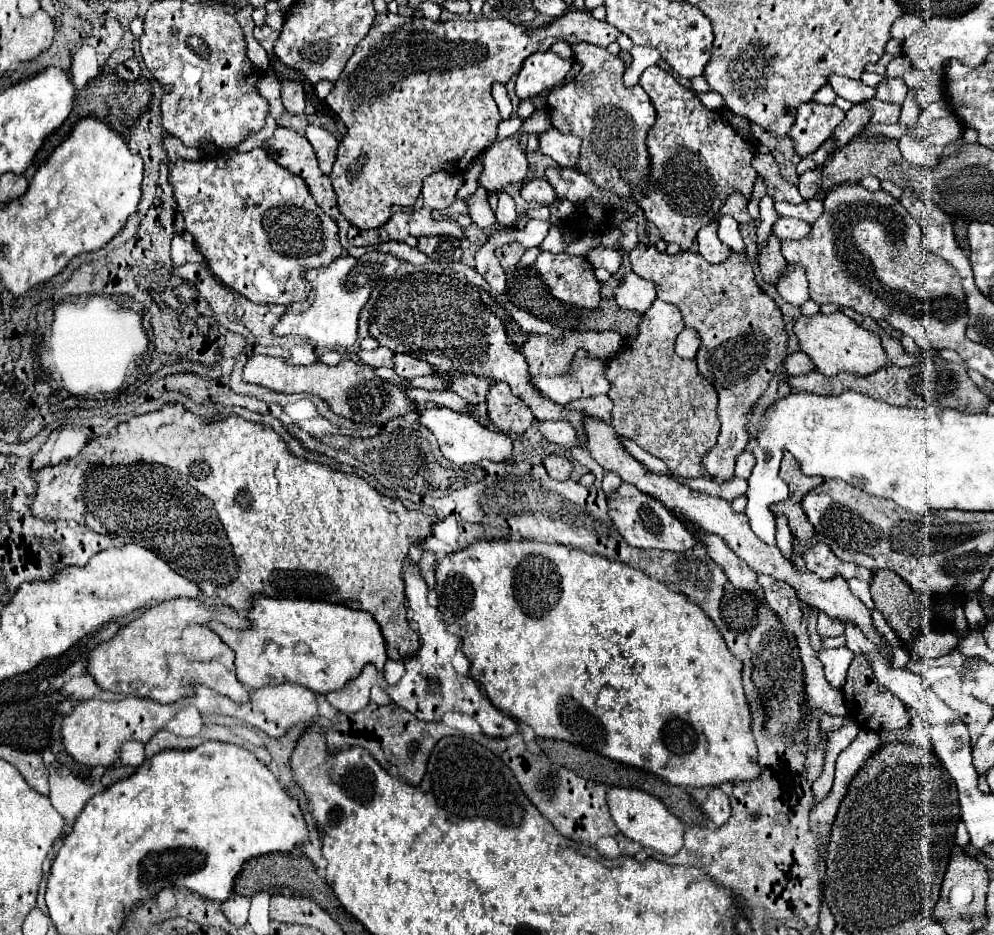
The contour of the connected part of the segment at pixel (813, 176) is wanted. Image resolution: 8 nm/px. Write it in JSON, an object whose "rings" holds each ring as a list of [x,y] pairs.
{"rings":[[[808,170],[808,172],[800,174],[800,184],[798,184],[800,194],[804,198],[814,198],[814,194],[820,190],[818,180],[820,180],[820,170]]]}

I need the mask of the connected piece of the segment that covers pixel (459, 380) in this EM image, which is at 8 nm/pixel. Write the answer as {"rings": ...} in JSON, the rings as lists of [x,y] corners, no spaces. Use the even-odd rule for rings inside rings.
{"rings":[[[450,372],[450,374],[454,376],[454,382],[450,388],[472,404],[484,402],[488,388],[494,384],[494,380],[478,380],[476,376],[470,376],[470,374],[460,374],[460,372]]]}

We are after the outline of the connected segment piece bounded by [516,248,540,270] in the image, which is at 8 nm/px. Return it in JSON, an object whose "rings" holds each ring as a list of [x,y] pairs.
{"rings":[[[530,248],[530,250],[526,250],[526,252],[522,254],[522,258],[520,258],[520,262],[516,264],[516,270],[528,270],[528,268],[532,268],[532,264],[534,264],[538,252],[540,252],[538,248]]]}

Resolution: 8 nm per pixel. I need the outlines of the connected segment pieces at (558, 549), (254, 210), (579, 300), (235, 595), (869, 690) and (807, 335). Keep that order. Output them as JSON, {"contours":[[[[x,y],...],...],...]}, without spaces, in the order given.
{"contours":[[[[478,540],[436,562],[436,594],[438,610],[444,622],[452,622],[462,628],[462,652],[470,660],[470,678],[486,690],[488,698],[498,710],[534,728],[536,736],[574,742],[616,762],[648,770],[678,786],[708,788],[726,782],[734,784],[758,778],[760,766],[756,762],[756,744],[750,730],[750,710],[740,676],[742,662],[732,652],[728,652],[722,634],[696,604],[692,604],[686,596],[672,592],[662,582],[650,578],[640,568],[632,568],[624,562],[616,562],[604,556],[586,554],[564,544],[536,540]]],[[[262,148],[244,154],[236,150],[220,150],[198,162],[178,160],[170,168],[170,184],[174,188],[176,210],[184,216],[184,230],[194,238],[210,270],[226,286],[252,302],[290,306],[304,300],[304,270],[326,266],[344,252],[338,238],[338,224],[314,202],[306,182],[286,168],[280,168]]],[[[542,252],[536,260],[536,270],[546,284],[548,292],[560,300],[566,306],[582,308],[582,310],[594,310],[598,308],[600,302],[600,284],[594,276],[594,268],[590,262],[582,256],[570,256],[570,254],[552,254],[552,252]]],[[[164,404],[164,408],[156,412],[148,412],[142,416],[132,418],[130,422],[118,424],[116,434],[92,438],[82,448],[82,452],[70,460],[64,460],[56,466],[40,468],[32,474],[32,478],[38,484],[34,502],[30,506],[30,512],[36,518],[42,520],[82,520],[86,516],[86,526],[92,528],[98,534],[116,536],[124,544],[142,544],[144,548],[150,548],[158,556],[164,558],[166,564],[174,566],[182,576],[190,578],[200,586],[204,596],[210,600],[230,606],[234,610],[246,610],[250,608],[250,596],[252,594],[266,594],[274,598],[306,598],[306,600],[324,600],[334,604],[344,604],[356,610],[370,612],[376,622],[380,624],[384,642],[386,642],[386,654],[392,660],[402,660],[408,654],[414,654],[420,648],[418,634],[410,630],[410,624],[406,620],[406,598],[404,598],[404,582],[402,582],[402,568],[409,559],[410,548],[419,544],[422,538],[430,536],[430,526],[436,522],[436,518],[426,516],[422,512],[410,512],[402,506],[402,502],[396,502],[392,498],[386,498],[378,494],[368,482],[358,474],[344,474],[340,470],[334,470],[330,466],[310,462],[306,458],[294,456],[282,436],[274,432],[274,428],[266,424],[248,422],[236,414],[230,414],[222,422],[204,422],[202,416],[186,410],[182,404]]],[[[854,656],[850,668],[848,668],[848,676],[846,676],[846,684],[842,688],[844,692],[844,700],[848,706],[848,714],[856,720],[856,724],[864,730],[896,730],[896,728],[904,728],[908,726],[908,710],[906,706],[884,686],[878,684],[874,672],[872,672],[872,664],[866,656]]],[[[834,312],[830,316],[800,316],[794,324],[794,332],[800,340],[802,352],[810,356],[810,360],[816,364],[816,370],[824,376],[834,378],[840,372],[850,372],[854,376],[870,376],[872,372],[878,372],[878,368],[888,366],[880,336],[858,326],[852,318],[842,312]]]]}

